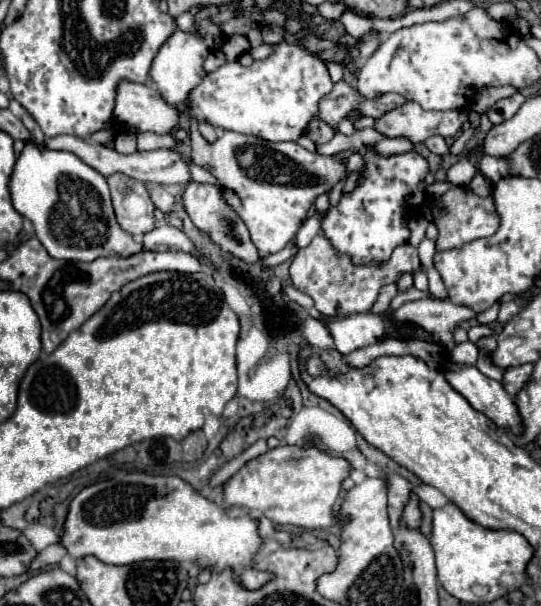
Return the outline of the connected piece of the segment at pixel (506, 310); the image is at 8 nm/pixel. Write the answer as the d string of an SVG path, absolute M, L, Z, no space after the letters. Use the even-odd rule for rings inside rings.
M506 302L506 304L502 304L500 314L498 314L498 322L506 324L506 322L508 322L510 318L514 318L518 312L520 312L520 308L518 308L516 302Z

